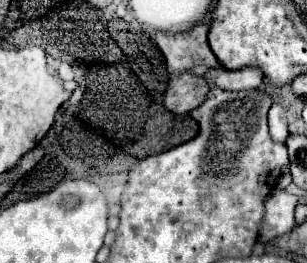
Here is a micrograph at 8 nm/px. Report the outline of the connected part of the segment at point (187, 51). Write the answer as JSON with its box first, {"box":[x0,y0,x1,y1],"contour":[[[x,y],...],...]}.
{"box":[156,23,220,69],"contour":[[[200,23],[194,29],[178,35],[156,33],[156,43],[166,57],[170,69],[190,69],[194,65],[208,65],[212,69],[220,67],[218,59],[208,45],[208,25]]]}

